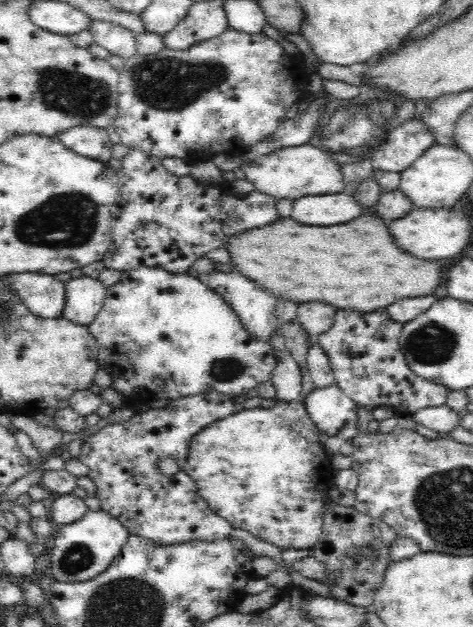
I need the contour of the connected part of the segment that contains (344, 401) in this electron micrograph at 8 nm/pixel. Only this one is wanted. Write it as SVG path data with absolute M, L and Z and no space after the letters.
M336 384L328 386L315 386L308 396L302 398L308 416L314 421L318 431L323 436L337 436L346 441L357 436L358 415L356 403Z

